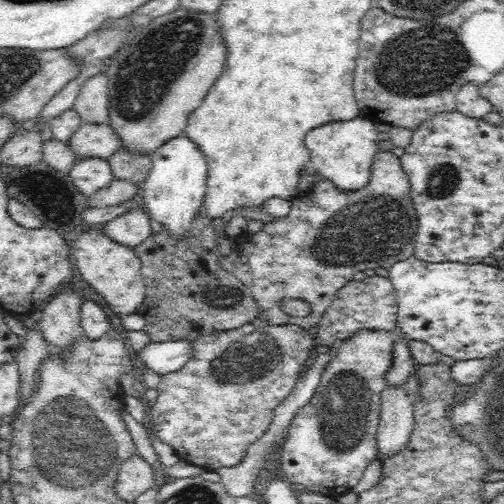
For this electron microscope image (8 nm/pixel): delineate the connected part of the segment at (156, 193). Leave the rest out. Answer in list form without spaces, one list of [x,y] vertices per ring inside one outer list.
[[[178,136],[170,138],[150,158],[152,167],[140,186],[139,198],[143,199],[150,218],[166,227],[172,237],[184,239],[189,236],[194,218],[204,202],[208,168],[206,157],[195,142],[188,137]]]

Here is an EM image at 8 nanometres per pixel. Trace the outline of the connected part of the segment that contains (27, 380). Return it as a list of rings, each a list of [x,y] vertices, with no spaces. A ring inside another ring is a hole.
[[[38,326],[28,329],[14,358],[18,364],[20,375],[20,396],[18,396],[20,407],[24,406],[28,397],[33,394],[32,388],[35,385],[36,371],[40,369],[41,363],[47,356],[48,343],[42,337],[42,331],[38,329]]]

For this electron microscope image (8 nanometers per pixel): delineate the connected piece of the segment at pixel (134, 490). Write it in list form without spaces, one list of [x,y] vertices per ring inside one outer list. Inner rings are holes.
[[[136,452],[121,464],[114,490],[123,501],[133,502],[155,487],[154,469]]]

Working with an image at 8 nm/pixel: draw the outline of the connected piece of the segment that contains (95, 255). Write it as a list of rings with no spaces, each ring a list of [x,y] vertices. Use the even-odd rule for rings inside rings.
[[[100,227],[80,234],[74,241],[75,259],[80,276],[108,303],[118,315],[132,314],[145,299],[145,282],[140,257],[128,245],[112,241]]]

